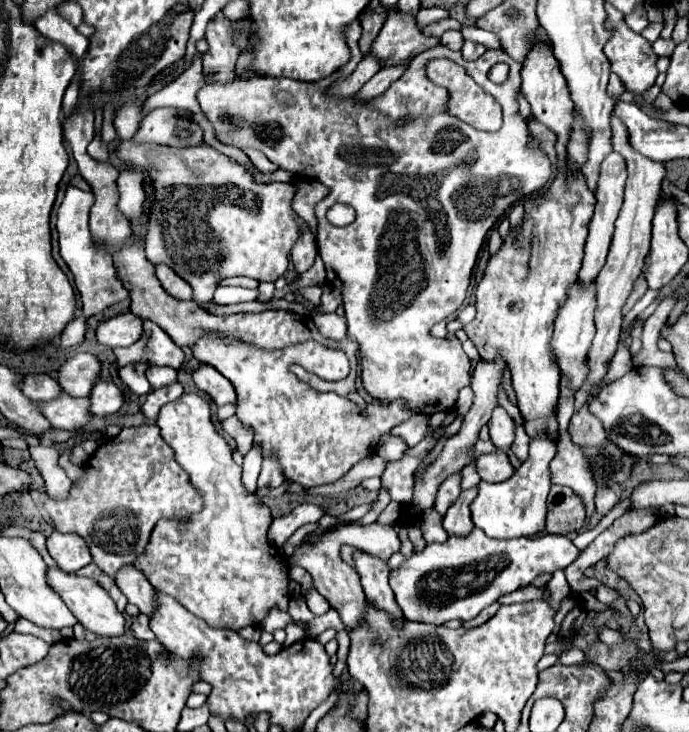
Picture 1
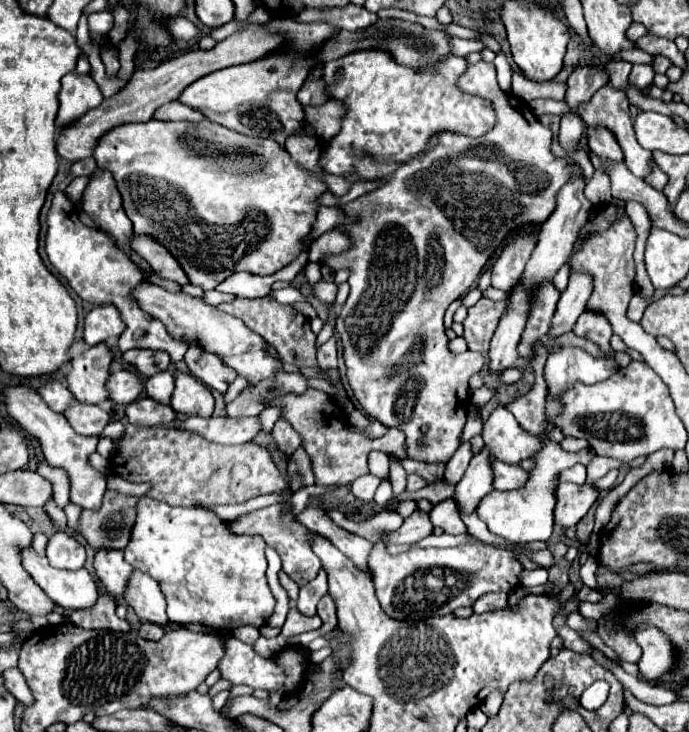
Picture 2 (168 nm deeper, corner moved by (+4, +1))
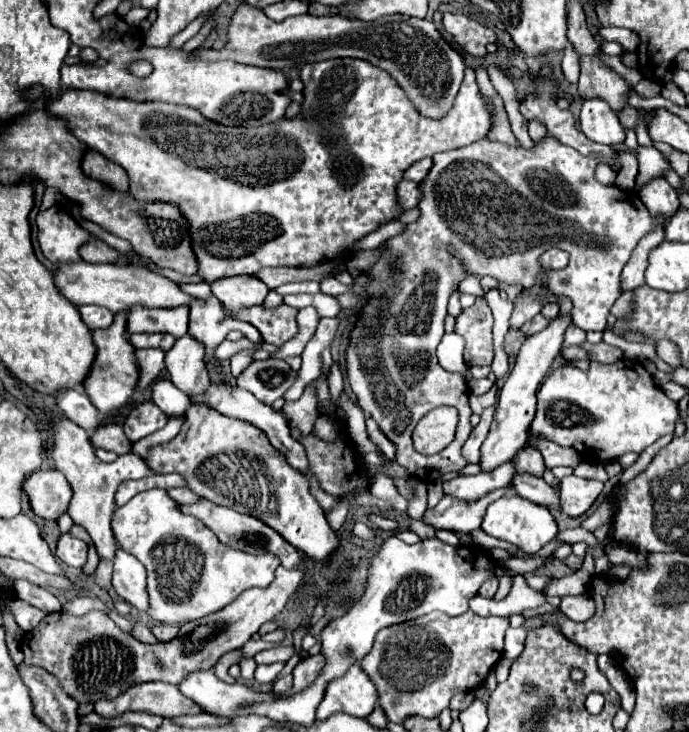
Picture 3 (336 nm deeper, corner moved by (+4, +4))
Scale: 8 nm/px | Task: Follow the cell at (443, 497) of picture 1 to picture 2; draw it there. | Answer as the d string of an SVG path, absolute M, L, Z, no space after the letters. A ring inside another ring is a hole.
M464 441L464 443L458 447L458 451L452 455L452 459L448 461L446 471L444 471L444 479L446 479L448 483L458 483L458 481L462 479L464 471L468 469L470 459L472 459L472 445Z

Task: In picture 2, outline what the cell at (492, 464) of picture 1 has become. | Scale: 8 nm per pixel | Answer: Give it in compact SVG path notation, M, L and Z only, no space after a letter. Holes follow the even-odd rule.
M494 461L494 489L498 491L514 491L520 489L528 481L528 471L520 465L508 465L502 461Z

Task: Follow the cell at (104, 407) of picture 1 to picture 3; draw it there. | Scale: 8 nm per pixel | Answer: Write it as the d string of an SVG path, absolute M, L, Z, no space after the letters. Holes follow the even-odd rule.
M138 350L136 360L138 360L138 374L140 374L136 390L144 390L160 376L164 368L164 354L162 350Z

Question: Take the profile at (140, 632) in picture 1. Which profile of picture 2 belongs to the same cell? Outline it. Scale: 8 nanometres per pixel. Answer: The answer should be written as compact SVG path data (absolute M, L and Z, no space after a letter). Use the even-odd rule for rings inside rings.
M142 623L138 633L144 637L144 639L150 639L150 641L160 641L166 633L166 629L162 625L154 625L154 623Z

